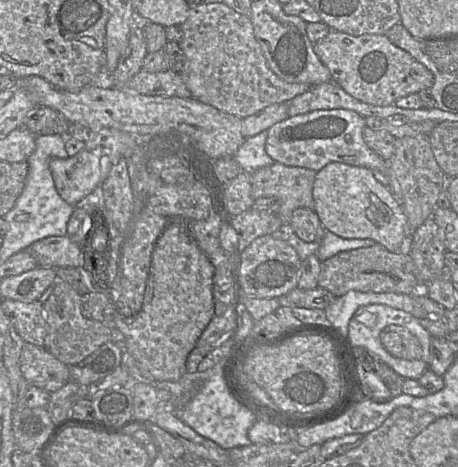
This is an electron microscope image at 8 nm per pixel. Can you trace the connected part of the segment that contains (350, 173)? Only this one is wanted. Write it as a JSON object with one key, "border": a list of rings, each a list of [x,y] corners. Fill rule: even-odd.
{"border":[[[331,162],[316,172],[313,186],[314,211],[326,231],[345,239],[371,239],[393,253],[406,252],[407,218],[393,192],[382,185],[366,167]]]}

